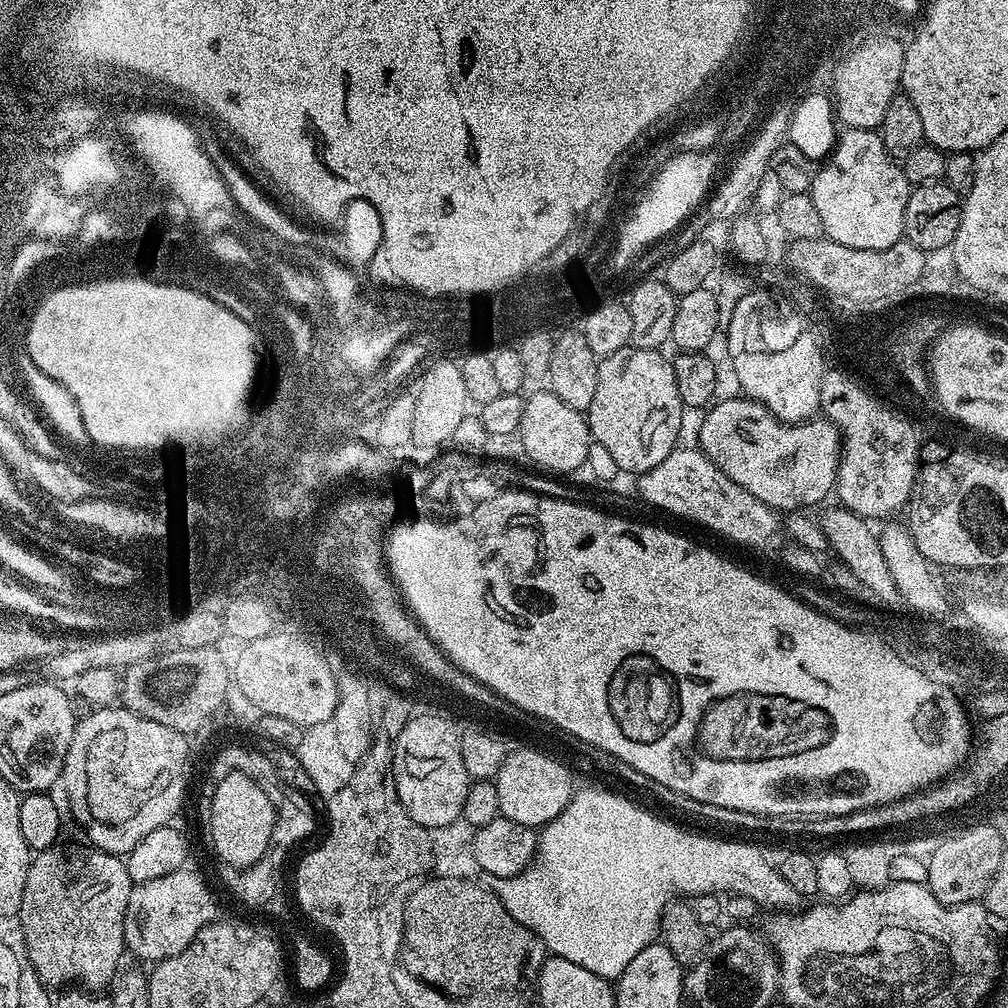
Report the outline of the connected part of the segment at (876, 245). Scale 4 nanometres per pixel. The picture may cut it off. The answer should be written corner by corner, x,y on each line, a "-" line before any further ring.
844,128
837,135
836,142
832,147
830,155
817,167
816,174
812,180
810,195
817,208
818,214
822,217
822,226
824,227
824,236
834,242
842,242
842,246
850,246
858,250
886,250
890,246
894,246
904,235
904,215
906,214
906,202
910,185
903,167
897,161
893,160
892,155
886,150
886,146
882,146
882,138
879,131
870,128

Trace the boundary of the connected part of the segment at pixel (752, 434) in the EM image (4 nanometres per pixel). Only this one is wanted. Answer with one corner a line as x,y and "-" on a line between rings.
724,398
716,404
713,403
711,407
703,413
703,420
701,422
701,434
699,438
698,448
708,456
710,462
718,466
722,473
728,475
731,479
742,486
743,490
748,490
750,494
754,494
759,502
764,502
766,506
775,509
777,513
785,514
797,510
812,510
815,504
823,505
829,495
833,495
836,486
836,475
838,474
838,466
840,465
840,454
842,451
842,441
839,430
832,425
828,420
823,418
813,418
810,420
802,420
799,424
785,424
765,404
759,404
756,400
749,400
747,398

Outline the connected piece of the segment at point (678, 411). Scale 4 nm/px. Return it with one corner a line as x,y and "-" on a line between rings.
626,347
603,357
593,401
586,411
591,439
606,446
621,473
654,470
679,441
685,405
678,394
674,366
663,351

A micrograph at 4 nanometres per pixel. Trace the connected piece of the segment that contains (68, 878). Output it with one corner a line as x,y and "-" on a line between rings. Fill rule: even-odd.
53,846
45,852
35,853
28,867
26,890
22,890
20,907
20,929
24,935
24,945
36,977
44,983
45,988
60,990
65,986
79,986
85,990
104,990
117,979
116,967
120,959
126,956
124,915
133,885
128,865
121,857
91,846
60,847

